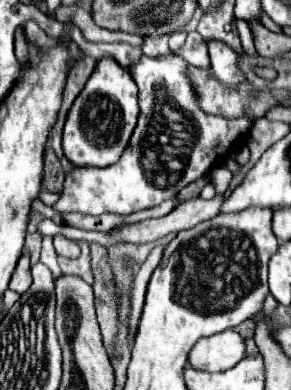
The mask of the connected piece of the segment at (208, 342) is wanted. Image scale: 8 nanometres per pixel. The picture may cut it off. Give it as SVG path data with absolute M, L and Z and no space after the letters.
M229 329L219 335L199 339L189 353L189 363L199 371L227 371L245 357L245 339Z

